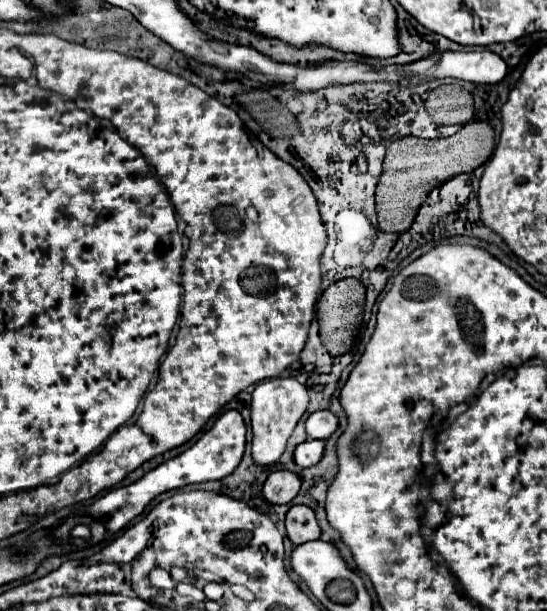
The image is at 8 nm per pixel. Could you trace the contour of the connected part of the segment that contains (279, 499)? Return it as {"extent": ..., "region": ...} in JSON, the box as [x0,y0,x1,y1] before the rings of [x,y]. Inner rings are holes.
{"extent":[264,471,300,505],"region":[[[276,471],[264,483],[264,497],[272,505],[288,505],[300,491],[300,477],[292,471]]]}

